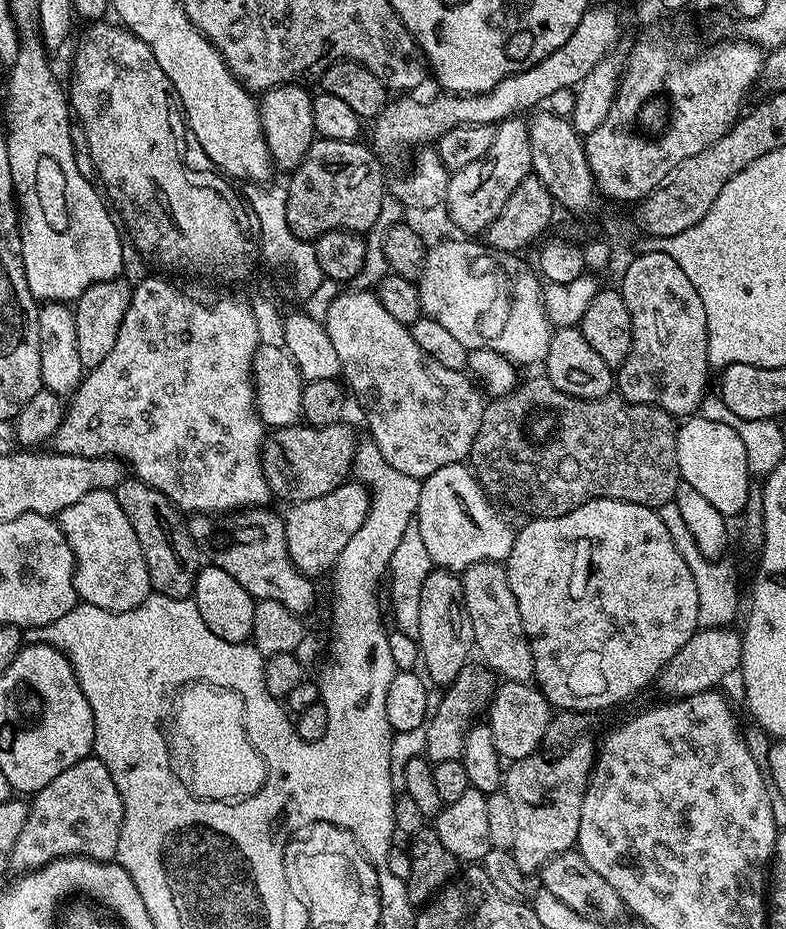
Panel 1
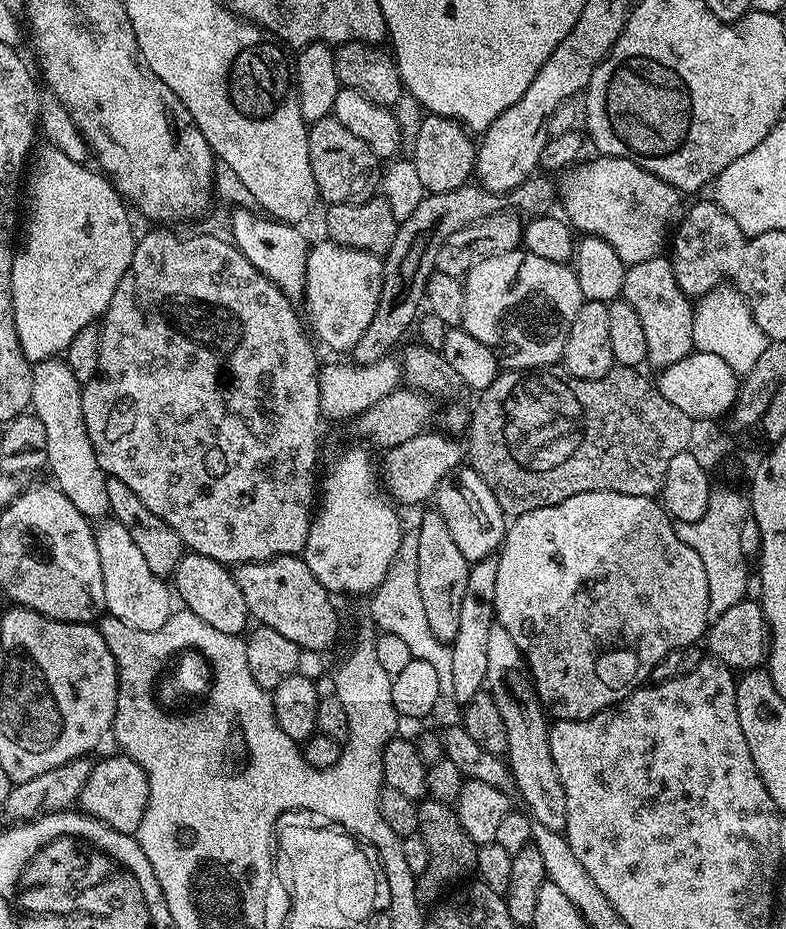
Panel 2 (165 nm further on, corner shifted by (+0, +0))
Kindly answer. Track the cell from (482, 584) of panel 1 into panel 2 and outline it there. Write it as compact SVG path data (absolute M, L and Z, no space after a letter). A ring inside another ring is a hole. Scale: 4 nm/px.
M497 623L493 625L490 638L487 639L486 684L506 726L506 763L512 773L515 791L520 791L524 799L523 807L527 815L547 830L563 833L568 828L566 790L550 750L550 720L540 697L536 695L524 655L518 650L514 638L510 638L510 634L506 634L503 626Z

